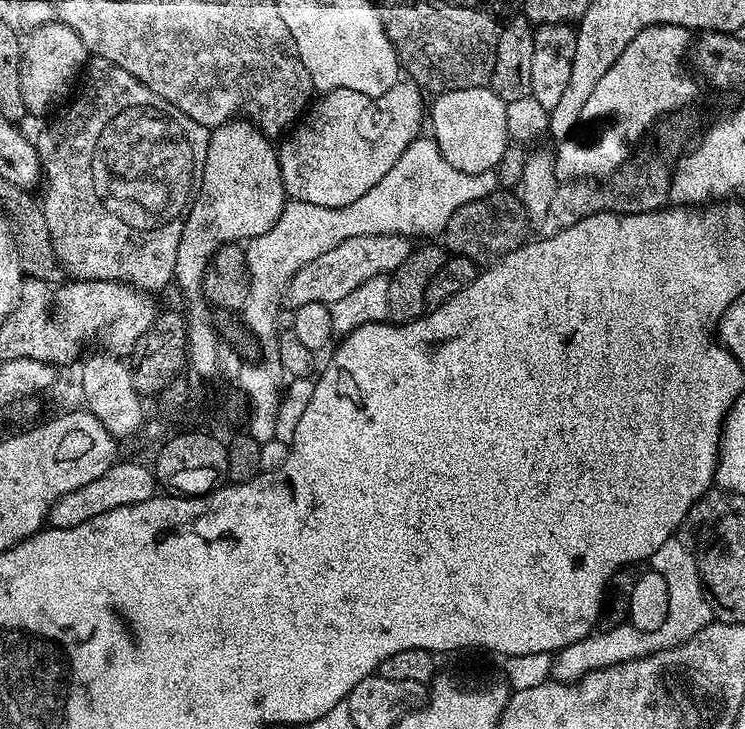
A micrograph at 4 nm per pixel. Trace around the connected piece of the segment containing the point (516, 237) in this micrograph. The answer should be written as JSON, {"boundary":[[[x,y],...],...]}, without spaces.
{"boundary":[[[497,190],[486,198],[466,202],[466,206],[454,210],[454,214],[450,214],[450,222],[446,222],[444,229],[438,233],[438,240],[448,256],[470,258],[470,262],[477,266],[487,266],[525,243],[529,235],[528,227],[530,221],[519,195],[508,190]]]}

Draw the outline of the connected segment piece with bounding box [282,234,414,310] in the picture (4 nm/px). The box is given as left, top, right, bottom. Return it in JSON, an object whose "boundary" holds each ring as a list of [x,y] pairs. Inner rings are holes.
{"boundary":[[[386,234],[385,236],[359,236],[358,238],[346,238],[346,242],[338,242],[334,250],[314,258],[314,262],[306,262],[294,278],[290,278],[287,290],[282,297],[283,303],[290,306],[289,309],[305,308],[310,302],[318,302],[322,306],[331,306],[338,302],[338,298],[346,298],[353,290],[358,290],[362,282],[370,282],[370,278],[388,276],[406,258],[414,247],[413,241],[406,236],[398,234]]]}

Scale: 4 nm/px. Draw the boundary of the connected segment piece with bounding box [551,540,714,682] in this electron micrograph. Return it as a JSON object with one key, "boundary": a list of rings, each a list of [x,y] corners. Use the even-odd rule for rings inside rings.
{"boundary":[[[672,540],[662,542],[662,546],[658,546],[658,550],[652,552],[650,561],[651,571],[662,574],[662,578],[666,578],[666,586],[670,590],[670,610],[666,622],[662,622],[662,626],[658,626],[658,630],[653,632],[643,632],[632,627],[628,622],[605,627],[603,629],[605,632],[593,631],[591,636],[582,638],[555,653],[551,670],[551,675],[555,679],[561,682],[576,682],[588,672],[599,668],[646,658],[650,654],[686,642],[694,634],[702,631],[707,624],[713,623],[712,601],[708,599],[704,583],[700,580],[699,563],[684,564],[683,554],[675,552],[672,549],[673,546]]]}

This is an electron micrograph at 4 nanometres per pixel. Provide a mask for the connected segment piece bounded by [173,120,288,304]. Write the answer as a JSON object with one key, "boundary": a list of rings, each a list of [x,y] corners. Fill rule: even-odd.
{"boundary":[[[245,120],[228,121],[209,135],[202,186],[192,204],[190,214],[187,215],[175,259],[173,281],[179,286],[188,303],[196,304],[203,301],[205,270],[214,253],[223,244],[247,242],[258,234],[266,233],[278,222],[278,216],[287,203],[288,195],[282,182],[279,155],[270,144],[271,141],[256,129],[255,125]]]}

